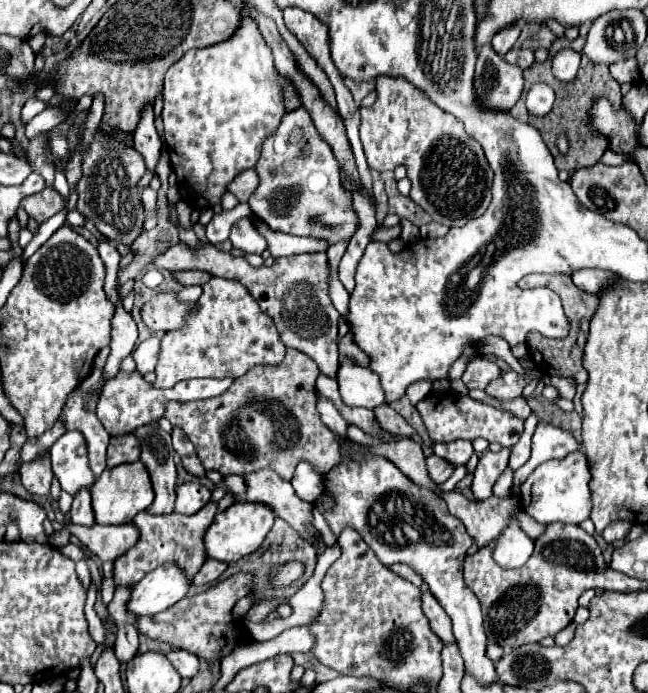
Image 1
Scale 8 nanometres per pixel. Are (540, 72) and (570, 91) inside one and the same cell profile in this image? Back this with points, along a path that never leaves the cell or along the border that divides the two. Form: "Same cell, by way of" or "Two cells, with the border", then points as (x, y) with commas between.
Same cell, by way of (567, 88)

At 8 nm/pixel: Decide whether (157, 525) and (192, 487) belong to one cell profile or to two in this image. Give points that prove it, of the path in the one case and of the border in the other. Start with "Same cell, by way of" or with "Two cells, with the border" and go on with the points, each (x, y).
Two cells, with the border (174, 511), (178, 512), (179, 514), (195, 514), (195, 512), (201, 510), (203, 506), (206, 506), (211, 501)

